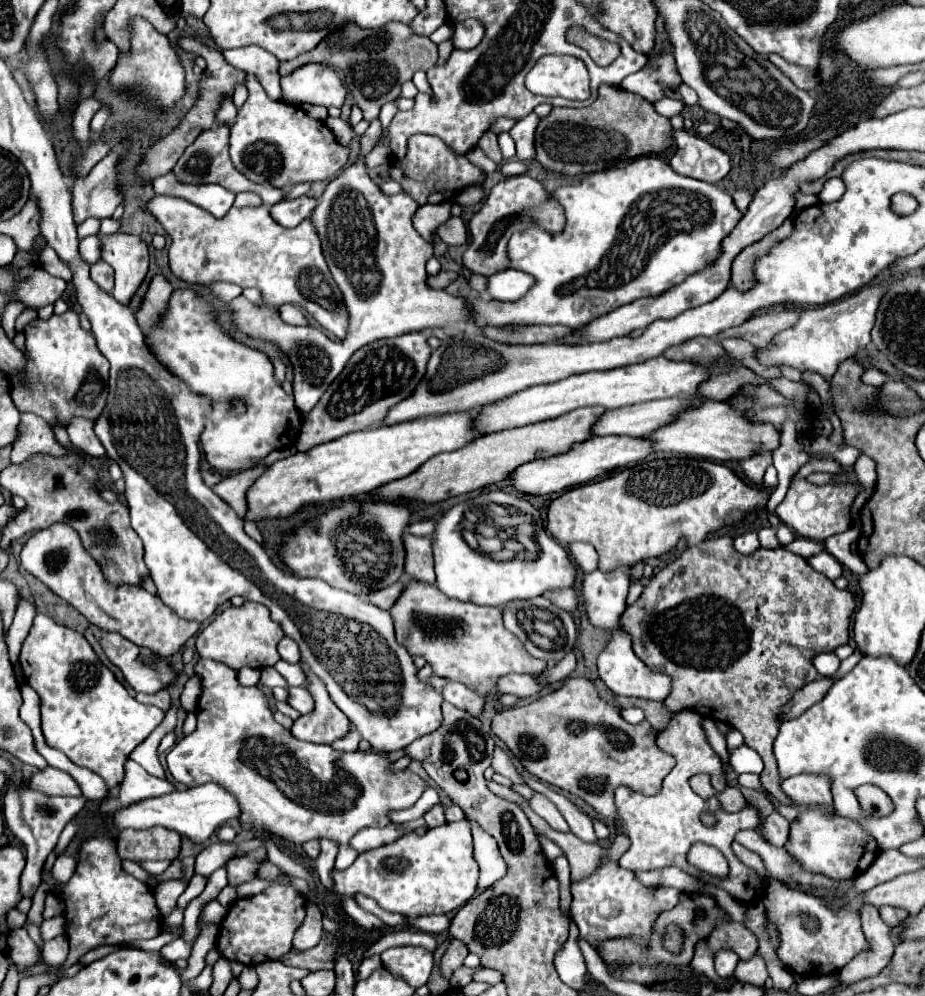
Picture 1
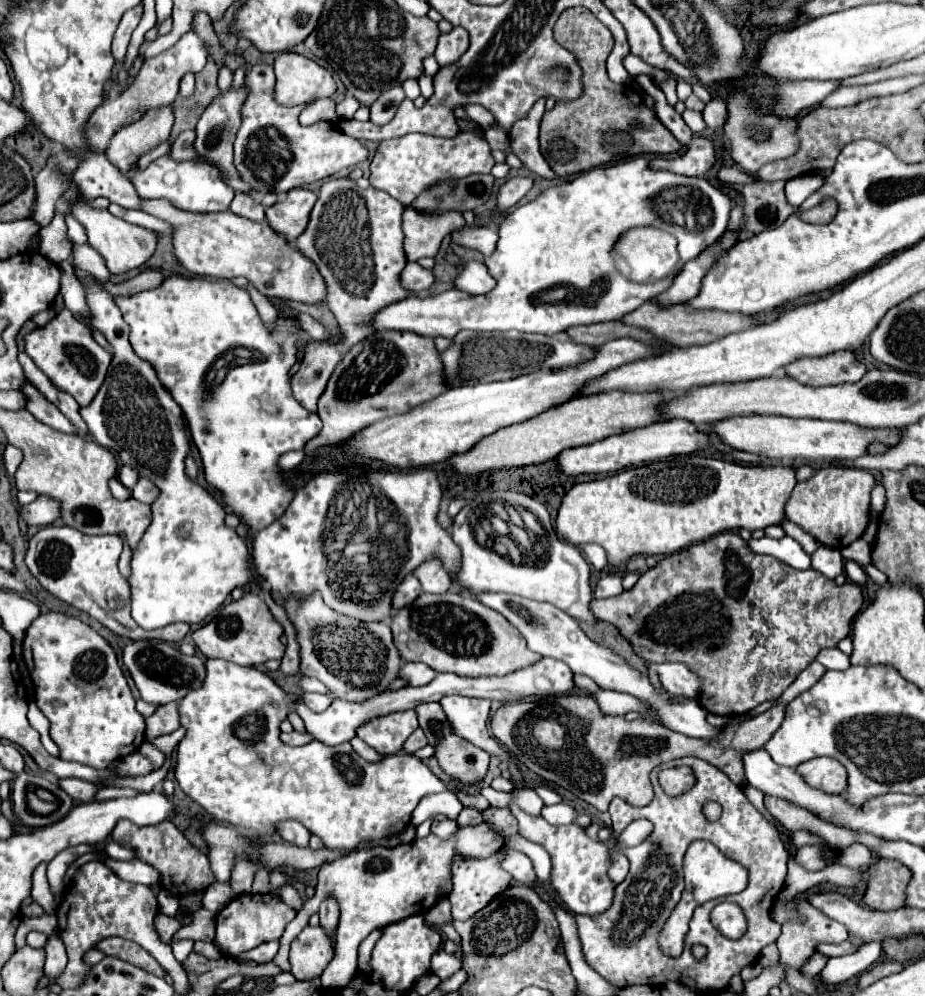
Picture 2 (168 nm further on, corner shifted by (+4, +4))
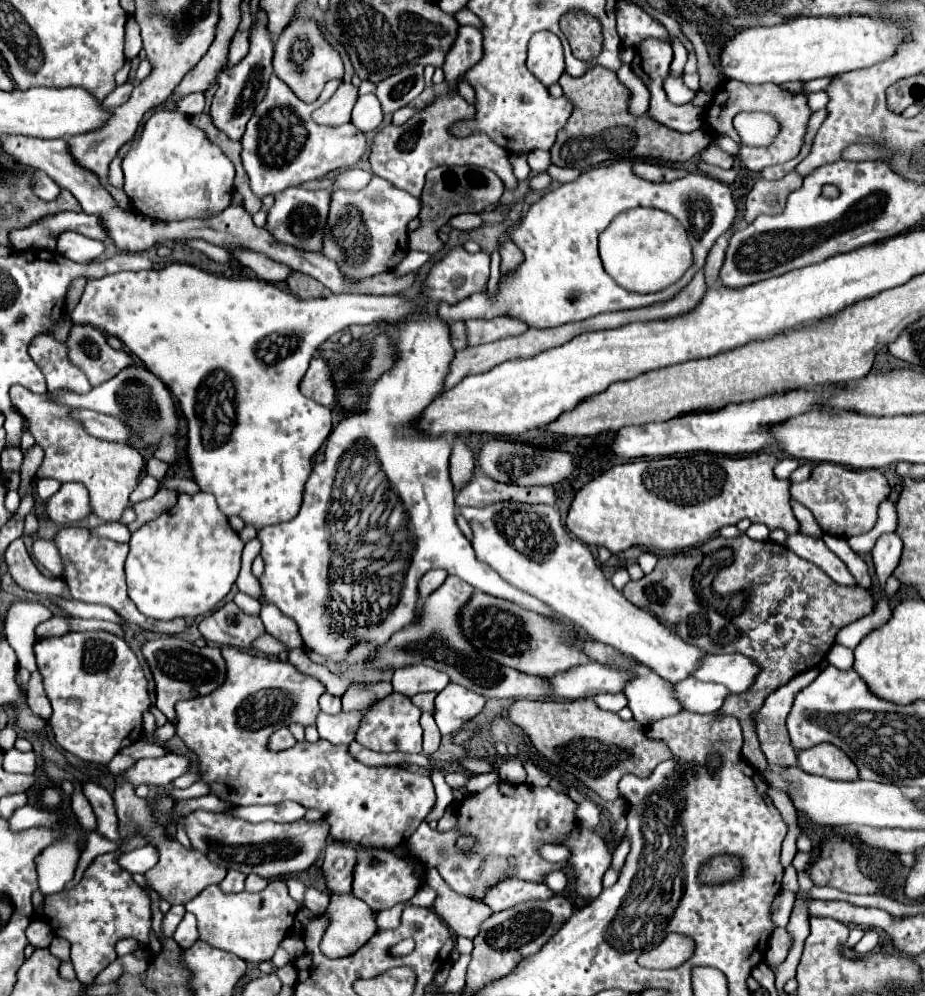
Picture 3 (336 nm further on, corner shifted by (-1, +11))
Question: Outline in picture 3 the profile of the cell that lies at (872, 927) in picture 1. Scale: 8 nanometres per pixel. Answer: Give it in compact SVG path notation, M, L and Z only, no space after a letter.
M781 891L777 901L773 901L771 917L773 917L775 927L785 927L789 923L793 901L795 901L795 893L791 893L791 891Z

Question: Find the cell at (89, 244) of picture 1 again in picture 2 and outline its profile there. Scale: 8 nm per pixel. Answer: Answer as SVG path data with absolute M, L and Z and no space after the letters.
M66 215L66 226L68 237L76 244L86 244L88 242L85 228L83 225L73 216Z

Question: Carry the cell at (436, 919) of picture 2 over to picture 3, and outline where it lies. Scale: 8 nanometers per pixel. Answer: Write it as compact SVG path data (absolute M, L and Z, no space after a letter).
M435 869L427 871L427 885L437 891L437 899L433 903L435 913L461 937L477 937L481 923L493 915L485 903L471 901L455 893Z

